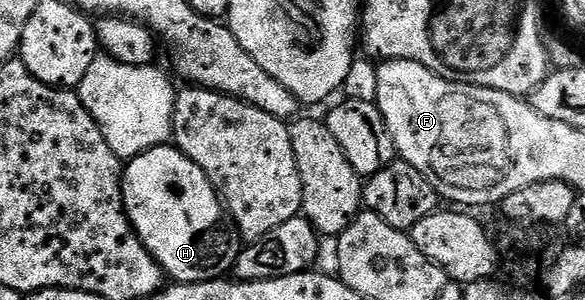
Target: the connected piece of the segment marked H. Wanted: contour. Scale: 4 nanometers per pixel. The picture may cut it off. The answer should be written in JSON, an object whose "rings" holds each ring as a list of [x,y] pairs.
{"rings":[[[176,146],[150,148],[129,160],[122,174],[122,207],[140,242],[171,281],[191,284],[197,280],[217,280],[233,269],[240,251],[240,233],[228,219],[227,209],[204,170]]]}

